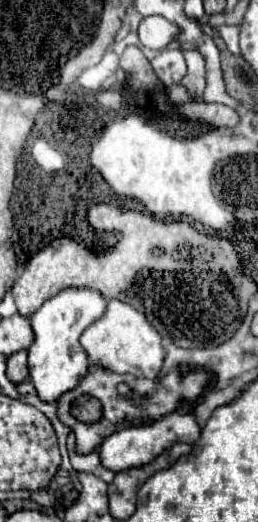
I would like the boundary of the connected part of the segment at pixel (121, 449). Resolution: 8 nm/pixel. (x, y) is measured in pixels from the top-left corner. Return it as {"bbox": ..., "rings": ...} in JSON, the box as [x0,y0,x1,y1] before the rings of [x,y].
{"bbox":[100,409,200,473],"rings":[[[174,409],[174,411],[162,415],[160,419],[152,421],[152,423],[132,423],[130,427],[118,429],[110,437],[106,437],[104,443],[102,443],[100,459],[102,459],[104,467],[118,473],[118,471],[124,471],[128,467],[140,467],[144,463],[150,463],[156,455],[160,455],[160,451],[168,449],[176,441],[196,443],[198,437],[200,437],[200,425],[196,421],[196,413]]]}

